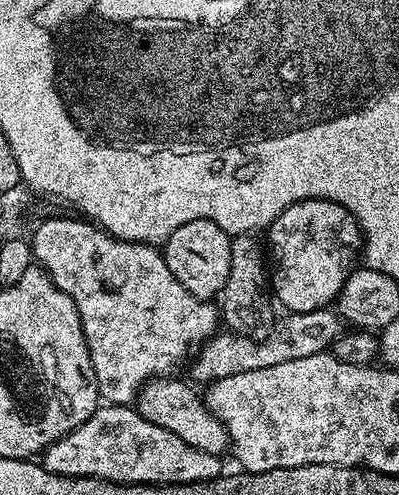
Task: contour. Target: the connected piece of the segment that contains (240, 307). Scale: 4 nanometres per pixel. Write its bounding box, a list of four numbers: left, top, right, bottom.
[217,234,277,339]

